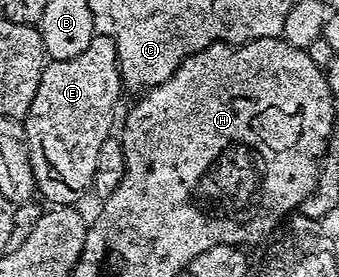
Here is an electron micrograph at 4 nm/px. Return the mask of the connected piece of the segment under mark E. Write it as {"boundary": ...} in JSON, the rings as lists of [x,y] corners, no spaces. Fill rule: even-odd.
{"boundary":[[[95,34],[88,49],[84,49],[84,53],[76,53],[76,57],[68,57],[68,61],[56,59],[47,62],[40,77],[40,89],[36,89],[36,97],[32,97],[32,105],[24,120],[36,191],[39,196],[43,195],[41,198],[47,204],[74,205],[85,191],[91,190],[92,173],[96,171],[100,145],[111,138],[114,110],[118,107],[121,95],[124,95],[124,88],[122,75],[118,72],[118,50],[109,34]]]}

